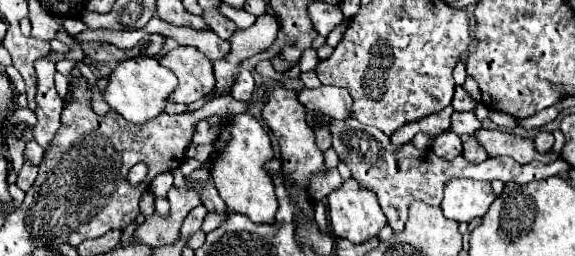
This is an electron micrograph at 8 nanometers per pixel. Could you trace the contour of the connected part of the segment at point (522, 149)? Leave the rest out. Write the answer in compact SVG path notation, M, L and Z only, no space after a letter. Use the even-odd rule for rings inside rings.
M480 129L476 131L478 141L484 145L484 149L488 151L490 157L502 157L508 155L518 163L530 163L534 159L542 161L542 163L550 163L554 159L558 159L556 153L550 155L538 155L538 151L534 149L534 141L532 139L524 139L506 131L488 131L488 129Z

